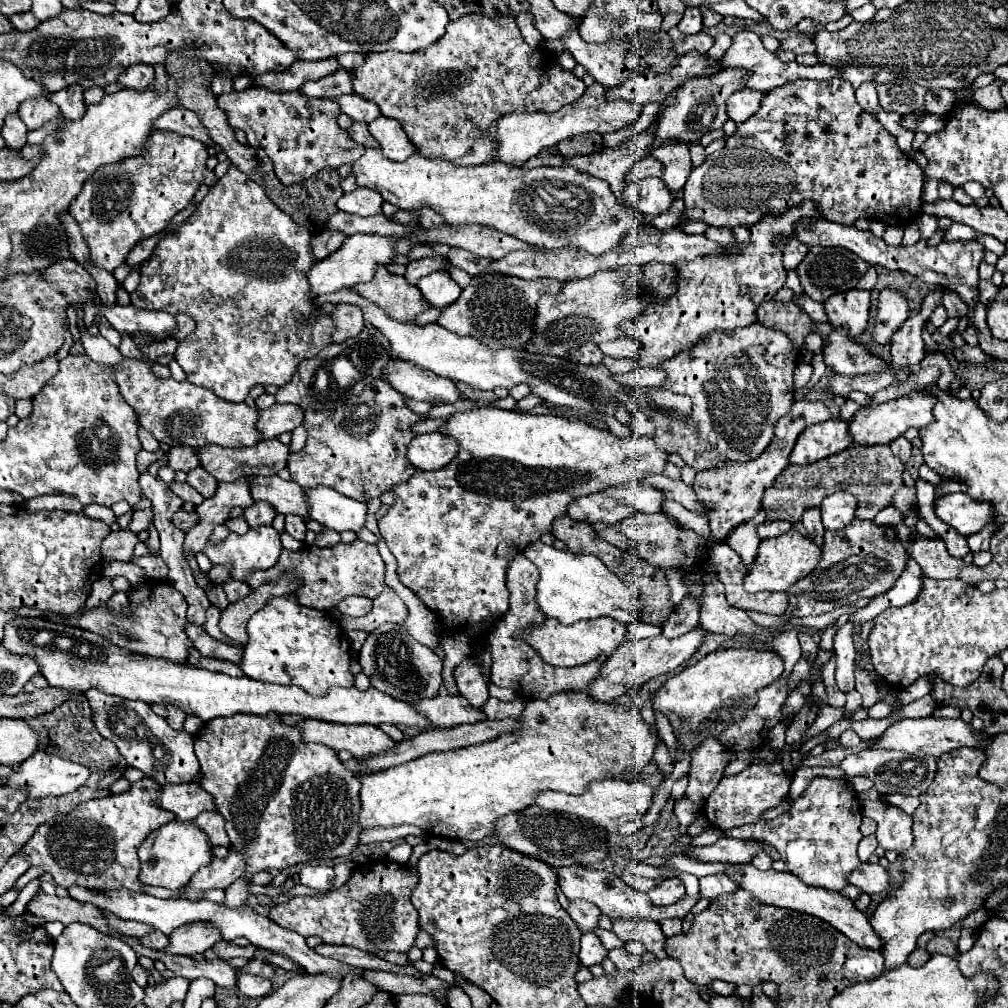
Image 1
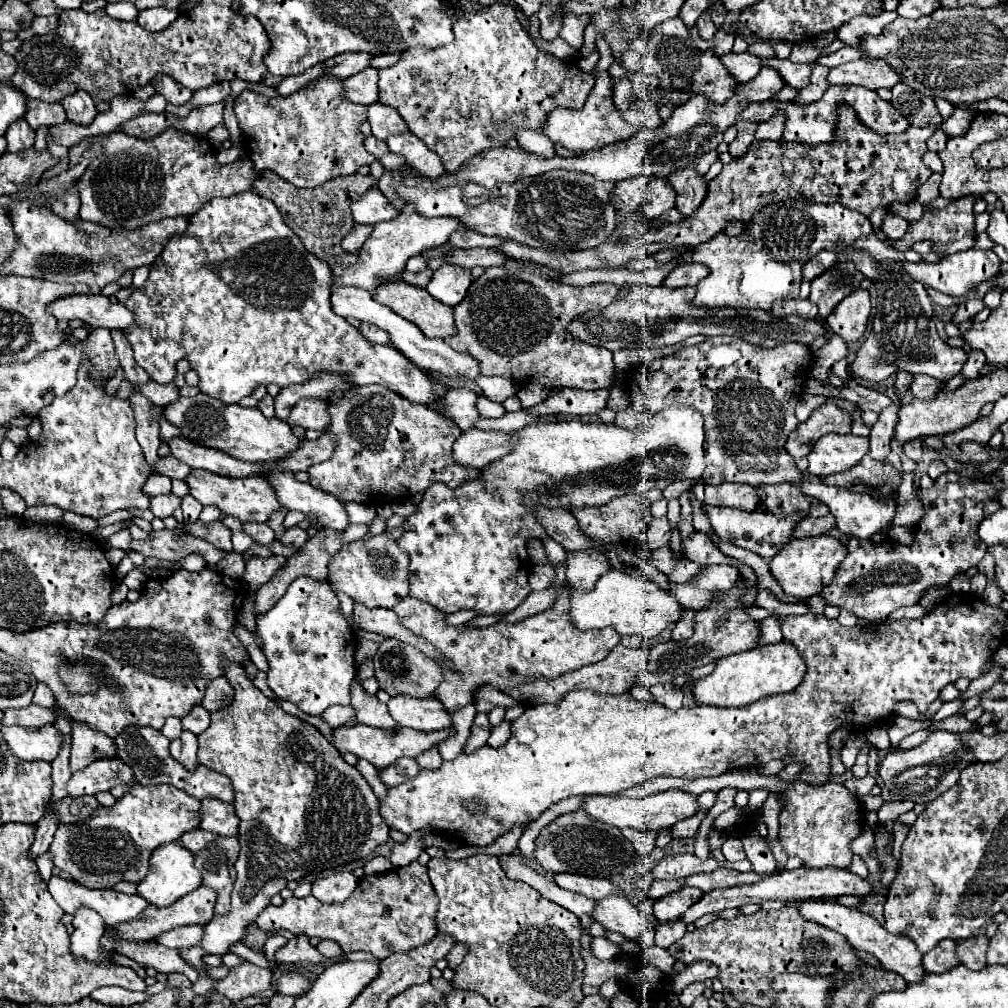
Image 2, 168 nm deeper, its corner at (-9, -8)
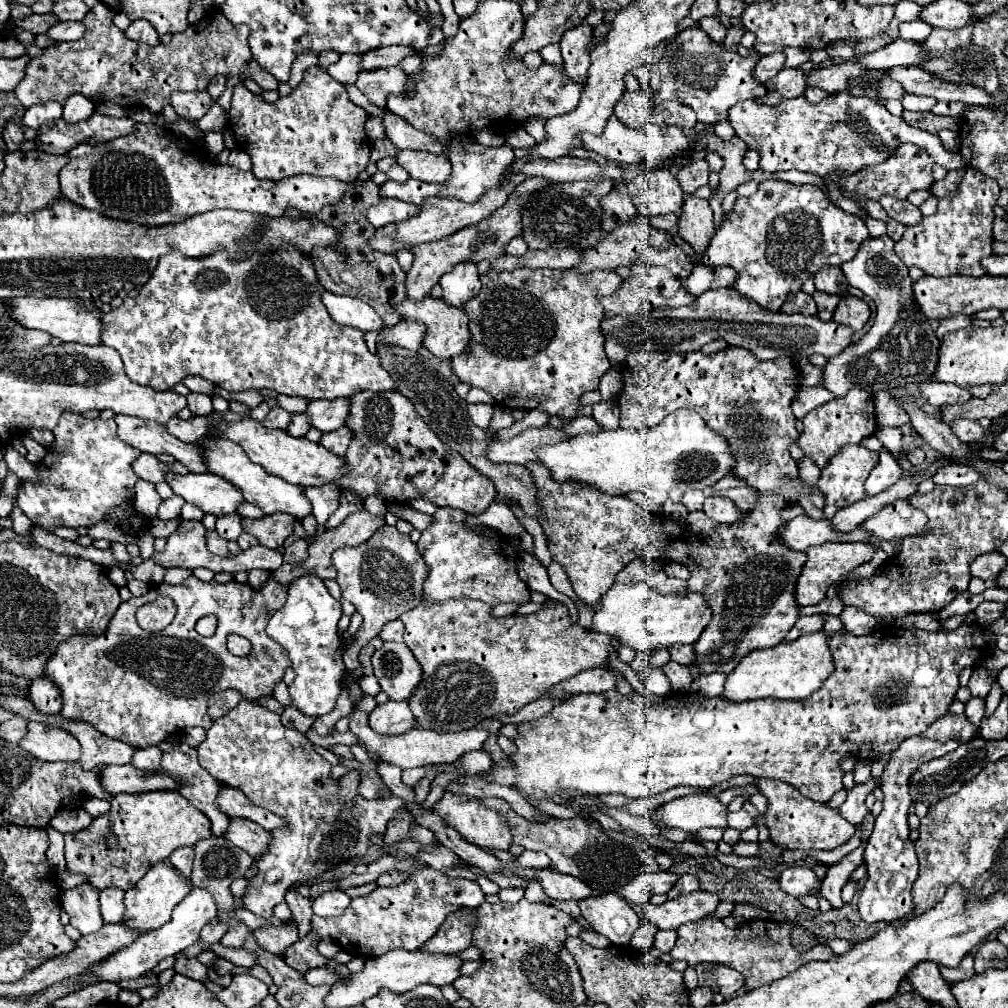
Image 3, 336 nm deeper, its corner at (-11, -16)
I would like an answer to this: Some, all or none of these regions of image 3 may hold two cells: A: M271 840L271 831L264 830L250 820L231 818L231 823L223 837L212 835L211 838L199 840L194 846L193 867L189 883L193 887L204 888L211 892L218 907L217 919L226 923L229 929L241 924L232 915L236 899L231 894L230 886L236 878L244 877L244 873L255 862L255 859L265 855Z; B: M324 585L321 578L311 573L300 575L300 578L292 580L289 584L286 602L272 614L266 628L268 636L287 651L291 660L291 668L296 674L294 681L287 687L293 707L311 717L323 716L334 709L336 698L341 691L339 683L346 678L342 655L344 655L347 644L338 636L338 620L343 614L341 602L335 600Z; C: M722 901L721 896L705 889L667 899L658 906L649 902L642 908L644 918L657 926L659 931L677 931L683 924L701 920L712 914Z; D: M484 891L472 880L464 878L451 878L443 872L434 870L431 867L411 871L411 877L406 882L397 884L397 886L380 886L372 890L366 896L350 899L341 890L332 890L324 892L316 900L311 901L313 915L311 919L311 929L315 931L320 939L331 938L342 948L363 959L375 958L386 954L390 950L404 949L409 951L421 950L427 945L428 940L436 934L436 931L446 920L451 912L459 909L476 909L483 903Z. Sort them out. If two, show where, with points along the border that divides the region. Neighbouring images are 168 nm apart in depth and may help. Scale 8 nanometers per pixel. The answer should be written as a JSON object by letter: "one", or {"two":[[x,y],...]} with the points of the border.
{"A":{"two":[[223,837],[245,850],[254,859]]},"B":"one","C":"one","D":{"two":[[351,899],[337,916],[322,917],[313,915]]}}

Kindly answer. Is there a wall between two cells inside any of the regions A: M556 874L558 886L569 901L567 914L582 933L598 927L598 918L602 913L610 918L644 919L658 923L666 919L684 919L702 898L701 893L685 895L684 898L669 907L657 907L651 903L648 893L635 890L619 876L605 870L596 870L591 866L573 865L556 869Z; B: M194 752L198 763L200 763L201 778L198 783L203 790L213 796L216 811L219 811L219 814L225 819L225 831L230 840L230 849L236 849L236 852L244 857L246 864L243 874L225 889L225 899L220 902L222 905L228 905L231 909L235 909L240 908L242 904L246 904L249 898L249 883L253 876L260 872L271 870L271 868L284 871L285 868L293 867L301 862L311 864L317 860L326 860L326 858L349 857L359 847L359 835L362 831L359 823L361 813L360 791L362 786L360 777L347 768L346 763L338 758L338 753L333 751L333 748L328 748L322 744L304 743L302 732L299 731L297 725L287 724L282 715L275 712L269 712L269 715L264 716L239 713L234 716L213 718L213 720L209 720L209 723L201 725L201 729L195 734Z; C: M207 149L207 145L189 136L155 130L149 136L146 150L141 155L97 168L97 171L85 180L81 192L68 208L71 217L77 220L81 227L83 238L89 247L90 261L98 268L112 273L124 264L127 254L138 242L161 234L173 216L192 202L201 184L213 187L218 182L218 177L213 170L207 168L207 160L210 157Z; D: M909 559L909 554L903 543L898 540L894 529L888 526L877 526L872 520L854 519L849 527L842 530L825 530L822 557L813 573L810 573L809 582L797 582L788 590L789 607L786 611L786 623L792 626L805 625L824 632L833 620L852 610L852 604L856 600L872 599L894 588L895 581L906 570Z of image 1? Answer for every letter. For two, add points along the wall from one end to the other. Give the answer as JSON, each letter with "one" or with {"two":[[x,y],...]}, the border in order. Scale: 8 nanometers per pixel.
{"A":{"two":[[569,901],[578,898],[590,901],[601,913]]},"B":"one","C":"one","D":{"two":[[851,605],[849,603],[839,605],[821,614],[789,617],[787,619]]}}

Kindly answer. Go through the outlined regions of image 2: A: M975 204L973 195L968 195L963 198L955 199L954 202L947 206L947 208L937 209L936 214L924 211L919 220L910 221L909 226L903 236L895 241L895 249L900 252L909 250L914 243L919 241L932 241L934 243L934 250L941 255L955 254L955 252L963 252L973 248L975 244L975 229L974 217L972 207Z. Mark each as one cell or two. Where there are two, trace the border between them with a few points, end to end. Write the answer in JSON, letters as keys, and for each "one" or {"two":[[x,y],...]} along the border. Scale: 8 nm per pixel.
{"A":"one"}

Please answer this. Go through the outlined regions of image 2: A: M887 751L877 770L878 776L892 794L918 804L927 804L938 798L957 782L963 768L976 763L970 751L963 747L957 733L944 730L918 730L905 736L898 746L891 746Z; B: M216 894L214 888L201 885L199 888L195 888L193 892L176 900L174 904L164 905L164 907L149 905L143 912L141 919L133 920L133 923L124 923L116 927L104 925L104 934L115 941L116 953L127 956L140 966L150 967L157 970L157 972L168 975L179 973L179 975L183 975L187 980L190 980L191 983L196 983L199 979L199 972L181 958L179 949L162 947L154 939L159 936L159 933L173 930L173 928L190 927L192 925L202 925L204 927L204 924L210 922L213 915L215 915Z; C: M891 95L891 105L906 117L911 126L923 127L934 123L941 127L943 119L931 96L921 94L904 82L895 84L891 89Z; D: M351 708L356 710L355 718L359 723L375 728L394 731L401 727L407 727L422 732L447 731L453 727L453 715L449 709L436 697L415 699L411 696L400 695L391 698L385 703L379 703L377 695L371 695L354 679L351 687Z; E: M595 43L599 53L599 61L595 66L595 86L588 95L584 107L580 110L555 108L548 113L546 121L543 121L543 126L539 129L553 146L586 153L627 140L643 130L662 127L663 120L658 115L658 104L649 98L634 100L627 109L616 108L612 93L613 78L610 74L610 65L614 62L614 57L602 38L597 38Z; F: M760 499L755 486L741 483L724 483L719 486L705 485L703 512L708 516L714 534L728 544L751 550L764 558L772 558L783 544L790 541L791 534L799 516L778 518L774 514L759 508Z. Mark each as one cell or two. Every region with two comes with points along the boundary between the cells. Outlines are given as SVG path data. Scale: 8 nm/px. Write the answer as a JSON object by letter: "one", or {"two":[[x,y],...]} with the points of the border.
{"A":{"two":[[935,731],[916,747],[888,751]]},"B":{"two":[[113,927],[113,933],[124,939],[149,939],[154,941]]},"C":"one","D":{"two":[[386,704],[386,709],[390,716],[401,726]]},"E":"one","F":{"two":[[703,504],[726,505],[750,511],[758,508]]}}

